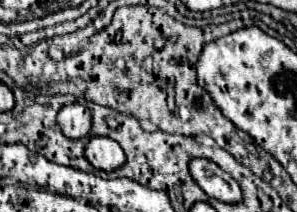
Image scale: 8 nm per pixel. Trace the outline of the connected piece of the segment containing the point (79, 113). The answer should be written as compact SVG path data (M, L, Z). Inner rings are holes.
M79 102L67 104L59 110L57 124L67 138L83 138L91 128L91 110Z

